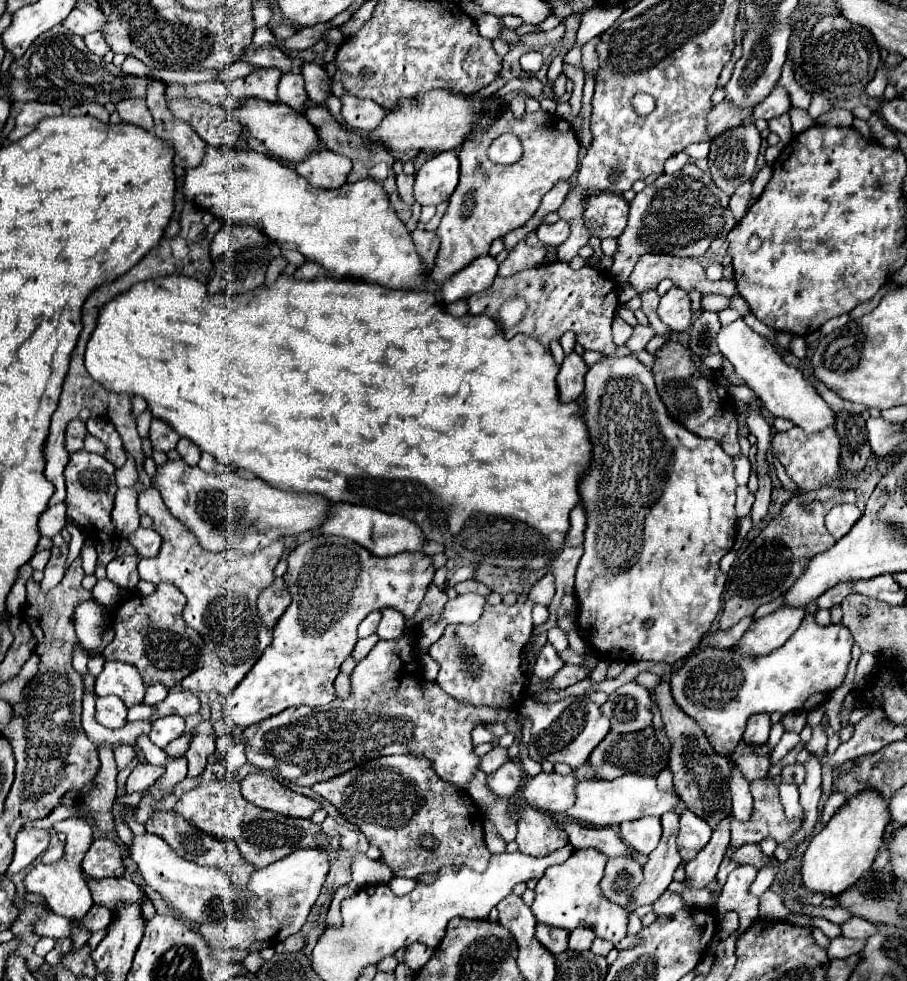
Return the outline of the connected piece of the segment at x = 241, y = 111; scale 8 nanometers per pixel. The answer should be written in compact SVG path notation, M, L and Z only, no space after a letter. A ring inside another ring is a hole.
M250 99L250 103L242 103L242 107L230 107L230 119L246 127L248 135L258 139L266 145L270 155L278 157L280 161L288 165L296 165L298 161L304 161L310 153L318 151L322 147L318 135L314 133L314 127L308 123L308 119L302 113L296 113L294 109L282 105L282 103L262 103L262 99Z

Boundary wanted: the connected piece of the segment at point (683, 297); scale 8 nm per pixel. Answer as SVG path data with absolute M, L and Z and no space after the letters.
M672 287L666 295L660 297L658 317L670 331L686 331L692 325L692 309L688 291Z

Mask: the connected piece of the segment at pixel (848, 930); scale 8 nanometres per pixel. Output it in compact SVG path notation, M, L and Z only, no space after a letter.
M852 917L842 925L842 935L850 939L868 939L870 935L874 935L874 931L878 931L876 925L860 917Z

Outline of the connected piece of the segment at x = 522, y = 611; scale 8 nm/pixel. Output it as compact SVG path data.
M520 599L518 603L506 605L486 605L482 617L474 625L448 625L444 635L430 647L430 657L440 665L436 683L456 699L470 699L474 705L492 705L492 707L514 707L524 697L524 675L520 669L522 649L530 637L530 617L532 603L528 599Z

